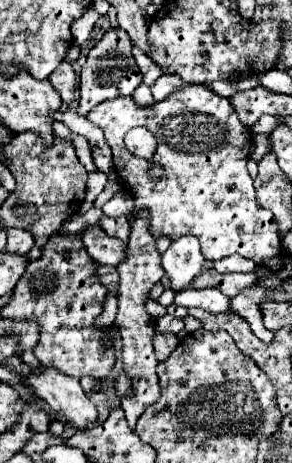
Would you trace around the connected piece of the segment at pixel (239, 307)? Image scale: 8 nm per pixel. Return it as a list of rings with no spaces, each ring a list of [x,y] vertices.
[[[253,286],[249,288],[247,292],[243,290],[241,294],[237,294],[235,298],[231,298],[229,306],[233,306],[233,312],[239,314],[241,318],[245,318],[245,322],[249,322],[253,334],[269,344],[273,342],[273,332],[269,332],[265,326],[263,326],[263,314],[261,314],[261,308],[257,308],[257,300],[265,296],[265,290],[259,288],[259,286]]]

